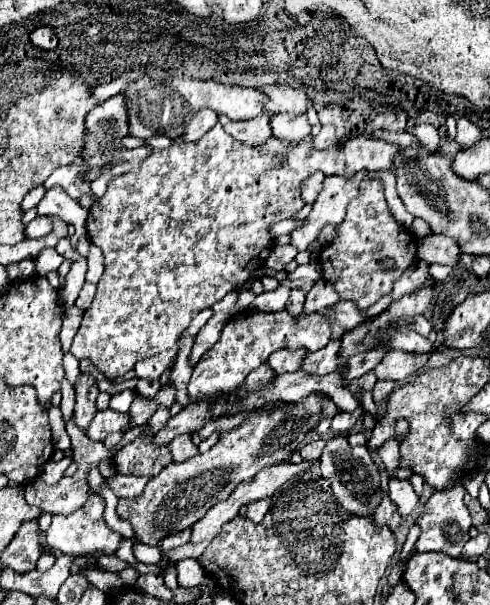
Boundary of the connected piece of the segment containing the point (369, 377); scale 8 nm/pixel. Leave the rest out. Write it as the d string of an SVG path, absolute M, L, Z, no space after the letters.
M369 371L369 373L365 373L363 377L355 379L355 381L349 385L349 389L351 389L351 391L357 391L357 387L363 387L363 389L371 391L371 389L373 389L373 385L375 385L375 381L377 381L375 373L373 373L373 371Z

